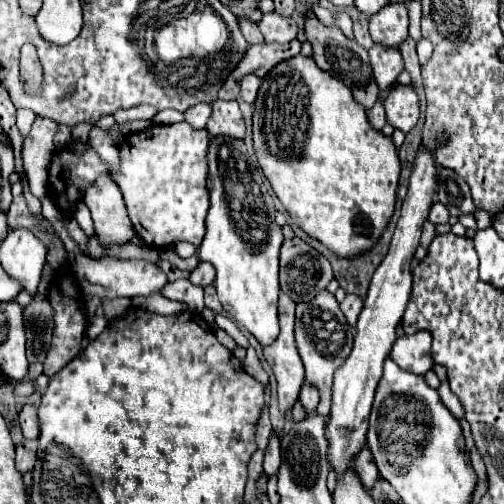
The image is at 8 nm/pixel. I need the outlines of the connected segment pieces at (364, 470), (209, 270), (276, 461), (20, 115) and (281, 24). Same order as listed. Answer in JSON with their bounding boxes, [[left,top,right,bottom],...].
[[354,446,380,492],[190,262,216,286],[264,434,282,478],[16,110,36,136],[258,12,298,44]]

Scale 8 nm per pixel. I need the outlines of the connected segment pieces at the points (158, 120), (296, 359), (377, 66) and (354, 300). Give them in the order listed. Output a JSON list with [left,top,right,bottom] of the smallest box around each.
[[154,110,184,124],[264,294,304,414],[368,44,404,90],[340,294,364,326]]

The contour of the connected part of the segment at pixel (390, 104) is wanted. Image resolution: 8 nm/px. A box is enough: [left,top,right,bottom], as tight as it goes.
[384,86,420,134]

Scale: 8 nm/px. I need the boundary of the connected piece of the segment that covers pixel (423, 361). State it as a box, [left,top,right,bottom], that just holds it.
[390,330,432,374]

